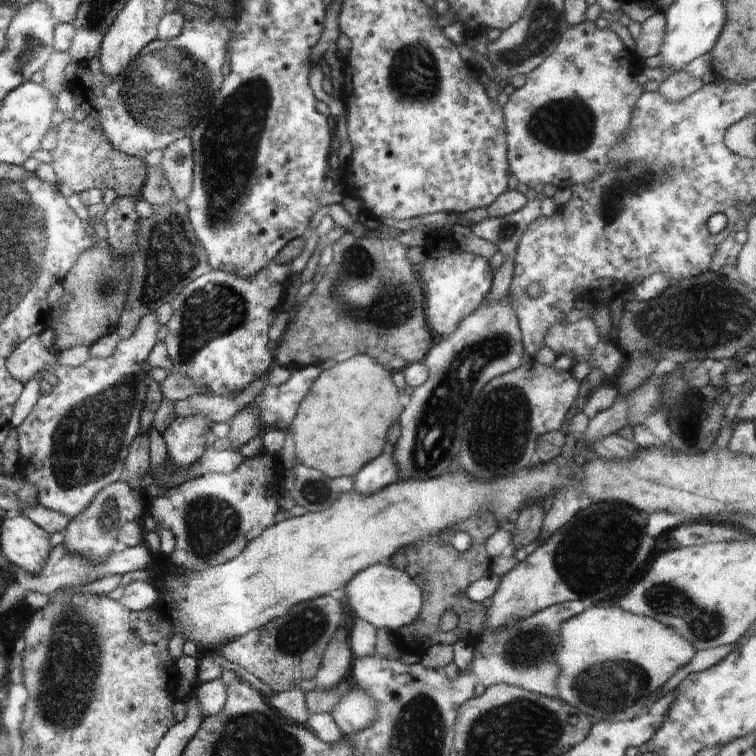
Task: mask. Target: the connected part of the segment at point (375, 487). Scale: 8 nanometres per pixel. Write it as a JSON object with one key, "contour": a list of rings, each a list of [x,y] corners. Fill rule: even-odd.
{"contour":[[[383,452],[356,473],[353,490],[363,494],[374,494],[399,479],[398,466],[396,466],[392,454]]]}

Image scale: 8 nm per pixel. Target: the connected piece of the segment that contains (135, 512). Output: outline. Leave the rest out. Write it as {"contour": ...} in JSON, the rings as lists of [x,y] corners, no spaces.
{"contour":[[[120,480],[113,482],[110,486],[102,488],[94,498],[92,504],[78,516],[69,520],[64,534],[64,546],[68,552],[82,556],[84,560],[92,560],[92,564],[106,560],[112,552],[120,548],[118,535],[120,528],[128,522],[136,522],[140,516],[147,512],[147,502],[143,502],[139,496],[136,496],[134,489]]]}

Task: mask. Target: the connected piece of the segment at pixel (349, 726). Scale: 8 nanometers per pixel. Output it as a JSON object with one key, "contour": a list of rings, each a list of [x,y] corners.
{"contour":[[[362,688],[350,689],[350,692],[334,706],[332,718],[345,738],[353,732],[368,728],[372,720],[376,720],[376,700],[364,692]]]}

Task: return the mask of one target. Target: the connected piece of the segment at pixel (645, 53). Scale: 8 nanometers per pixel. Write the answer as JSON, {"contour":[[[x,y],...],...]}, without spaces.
{"contour":[[[658,10],[650,18],[641,23],[640,38],[635,40],[634,53],[639,58],[648,58],[660,54],[664,33],[666,32],[666,18],[663,11]]]}

